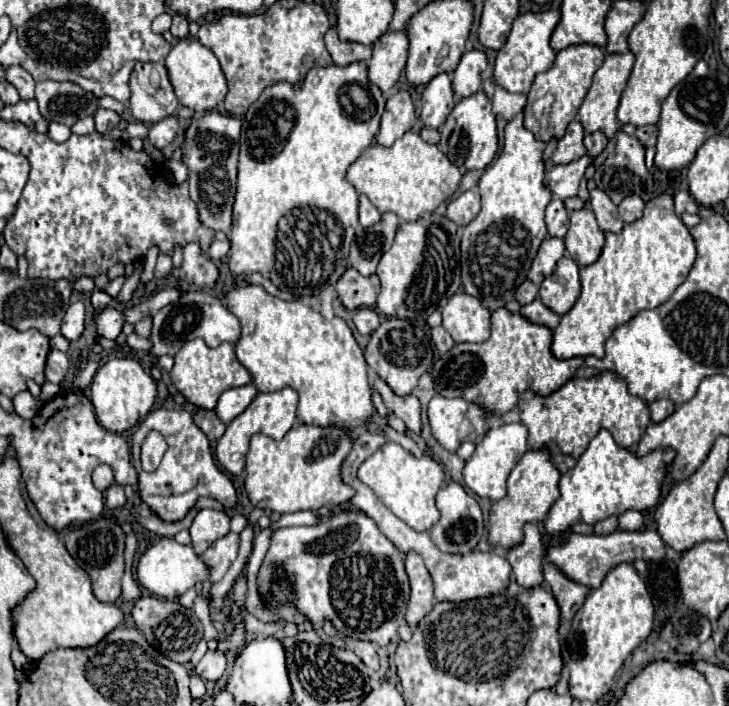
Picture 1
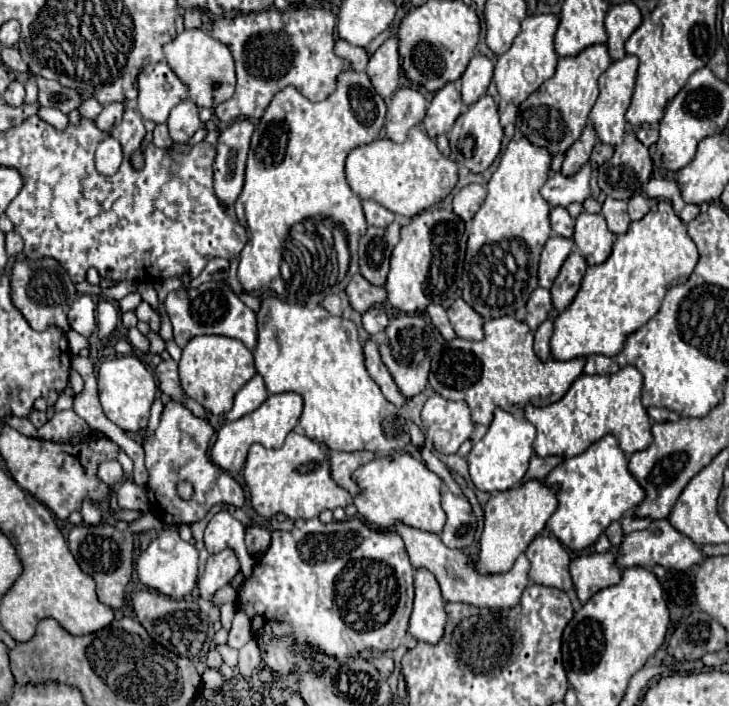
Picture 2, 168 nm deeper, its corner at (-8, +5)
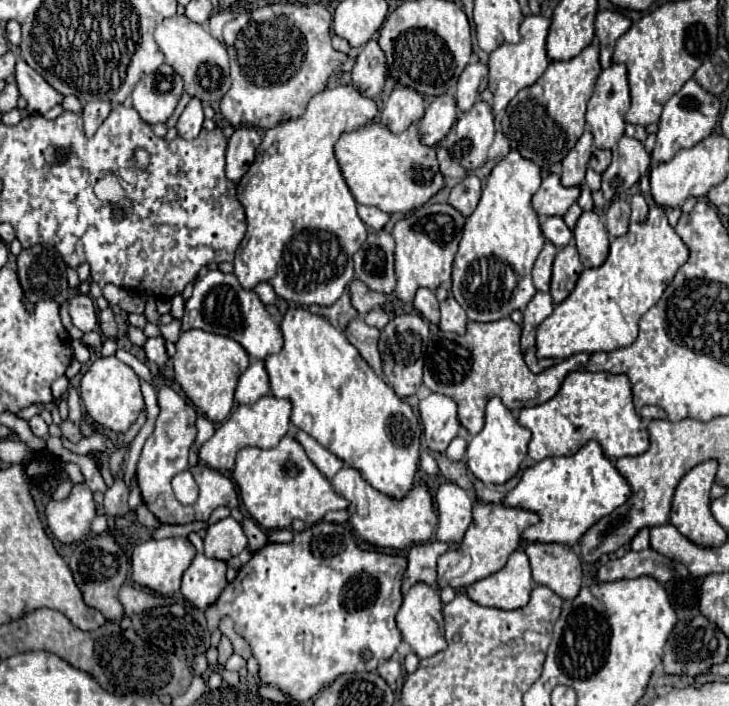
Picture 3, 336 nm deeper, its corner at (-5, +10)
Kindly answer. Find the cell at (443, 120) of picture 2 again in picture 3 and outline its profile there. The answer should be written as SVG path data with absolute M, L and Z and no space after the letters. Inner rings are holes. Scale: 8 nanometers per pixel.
M451 94L437 96L425 110L425 116L419 122L421 142L425 146L437 146L447 132L451 130L453 122L457 120L457 104Z

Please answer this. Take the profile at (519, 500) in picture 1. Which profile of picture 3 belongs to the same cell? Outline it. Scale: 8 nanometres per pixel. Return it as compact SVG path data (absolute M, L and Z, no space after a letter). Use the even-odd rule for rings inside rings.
M475 502L473 522L471 522L469 530L465 532L465 538L459 542L459 548L449 548L437 560L437 584L441 584L443 574L449 568L457 566L463 556L469 556L471 558L471 566L469 566L469 570L463 576L453 578L449 582L449 586L453 586L453 588L467 588L473 582L483 580L483 578L499 572L505 566L509 554L517 550L517 546L521 542L521 532L525 528L537 524L537 522L539 522L539 516L533 514L533 512L527 512L523 508L507 508L503 504L483 504L483 502Z

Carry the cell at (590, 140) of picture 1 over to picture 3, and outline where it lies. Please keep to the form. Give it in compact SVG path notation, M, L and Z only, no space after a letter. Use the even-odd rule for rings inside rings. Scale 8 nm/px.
M595 150L593 156L591 156L591 162L589 166L595 170L595 172L603 172L607 170L607 166L611 164L611 150Z

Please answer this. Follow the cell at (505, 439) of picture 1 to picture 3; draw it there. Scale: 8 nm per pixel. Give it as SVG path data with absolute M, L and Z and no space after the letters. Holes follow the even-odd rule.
M491 398L485 410L485 426L479 434L475 434L467 446L467 466L485 484L505 484L511 480L527 456L527 444L531 440L531 432L523 428L501 402L501 398Z

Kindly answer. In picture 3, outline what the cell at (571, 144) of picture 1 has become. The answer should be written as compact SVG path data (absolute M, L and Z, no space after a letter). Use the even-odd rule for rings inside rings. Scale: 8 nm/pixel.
M587 126L583 136L577 140L575 148L563 160L563 174L561 174L563 186L567 186L567 188L579 186L585 180L585 172L587 172L591 154L593 154L593 134Z

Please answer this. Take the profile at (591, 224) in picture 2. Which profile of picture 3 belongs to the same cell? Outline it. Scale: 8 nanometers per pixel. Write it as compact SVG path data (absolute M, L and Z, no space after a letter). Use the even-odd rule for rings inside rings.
M583 212L573 230L579 256L585 268L597 268L609 254L609 234L595 212Z

